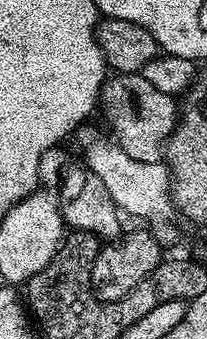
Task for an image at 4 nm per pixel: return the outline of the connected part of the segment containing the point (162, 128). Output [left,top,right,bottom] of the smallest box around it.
[99,73,179,162]

